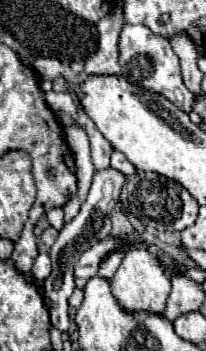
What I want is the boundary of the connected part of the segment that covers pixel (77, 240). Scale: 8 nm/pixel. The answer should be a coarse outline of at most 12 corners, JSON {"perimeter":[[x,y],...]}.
{"perimeter":[[95,172],[79,214],[51,246],[51,324],[69,328],[73,268],[111,234],[125,176]]}

